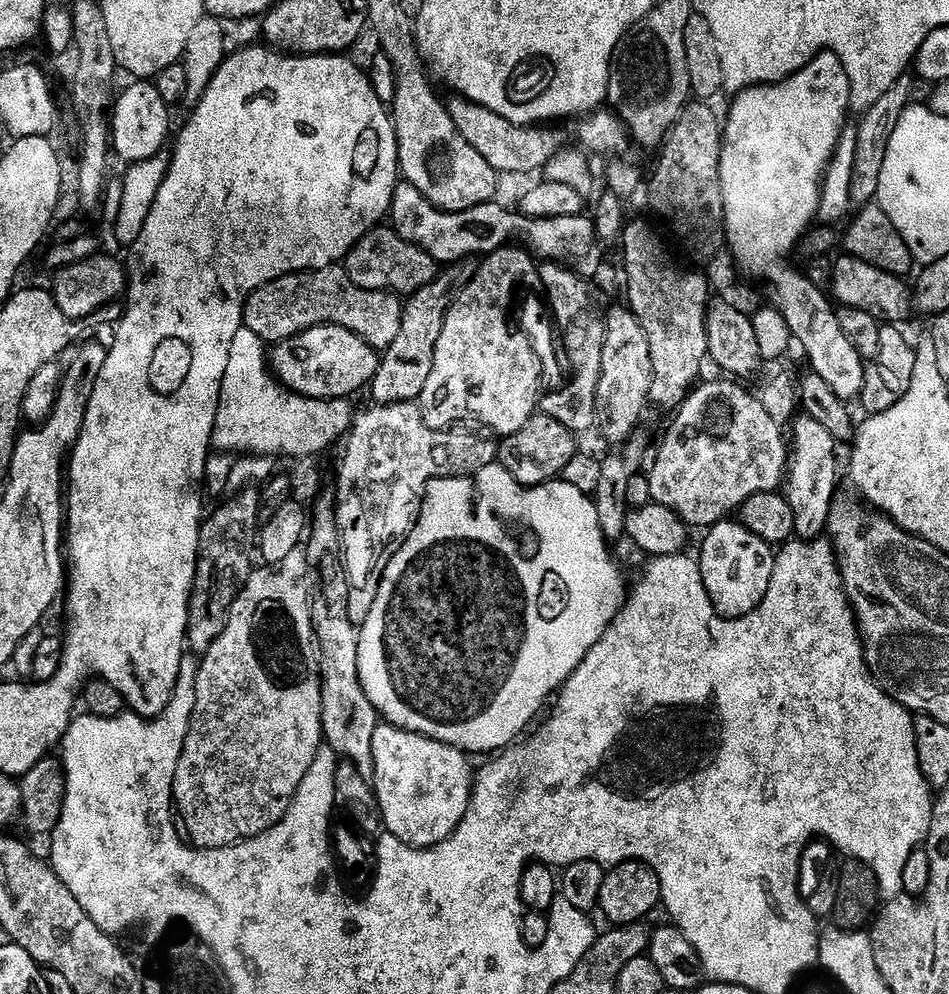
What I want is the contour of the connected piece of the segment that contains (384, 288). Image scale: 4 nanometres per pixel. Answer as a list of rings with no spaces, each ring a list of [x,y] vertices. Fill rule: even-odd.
[[[377,226],[348,251],[342,267],[352,283],[375,292],[411,294],[426,286],[438,274],[438,262],[418,246],[406,242],[388,226]]]

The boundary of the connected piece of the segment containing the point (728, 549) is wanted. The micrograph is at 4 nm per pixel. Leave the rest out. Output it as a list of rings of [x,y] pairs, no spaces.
[[[732,518],[713,524],[703,533],[704,545],[700,548],[698,563],[700,580],[713,608],[729,621],[748,616],[762,602],[768,589],[774,552],[762,538]]]

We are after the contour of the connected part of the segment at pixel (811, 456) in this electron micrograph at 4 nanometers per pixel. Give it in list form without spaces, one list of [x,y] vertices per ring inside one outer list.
[[[807,414],[797,415],[791,424],[792,440],[790,436],[786,499],[792,508],[794,524],[799,535],[804,538],[816,538],[825,531],[828,513],[831,512],[834,503],[832,483],[836,480],[836,460],[832,455],[838,448],[838,442],[820,422],[814,422]]]

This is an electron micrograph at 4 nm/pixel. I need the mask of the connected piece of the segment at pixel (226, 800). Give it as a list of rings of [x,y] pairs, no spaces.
[[[296,548],[275,570],[264,571],[268,572],[256,570],[249,575],[248,581],[244,583],[244,589],[240,592],[240,597],[236,599],[234,606],[228,612],[228,621],[218,642],[214,642],[214,646],[210,646],[210,650],[203,653],[200,660],[200,669],[196,679],[194,714],[184,739],[182,758],[178,758],[178,770],[174,774],[174,786],[172,787],[174,808],[175,811],[176,808],[180,811],[180,820],[184,823],[185,830],[188,831],[187,839],[200,850],[224,848],[227,844],[239,844],[241,840],[252,840],[282,820],[286,810],[292,805],[298,786],[302,786],[302,778],[306,778],[306,770],[310,770],[310,762],[314,762],[324,738],[322,686],[319,671],[314,667],[314,657],[317,655],[318,648],[314,643],[312,630],[310,595],[308,596],[308,588],[304,585],[304,575],[309,575],[310,572],[305,549]]]

